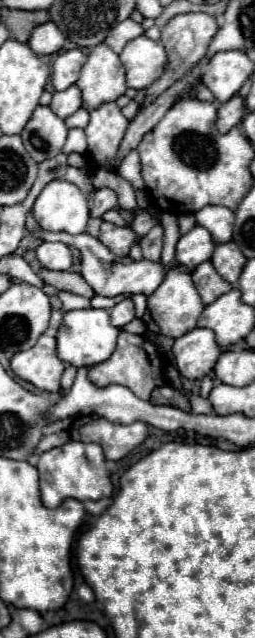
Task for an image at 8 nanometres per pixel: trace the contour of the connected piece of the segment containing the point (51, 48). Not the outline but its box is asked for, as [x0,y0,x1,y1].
[28,22,64,54]

